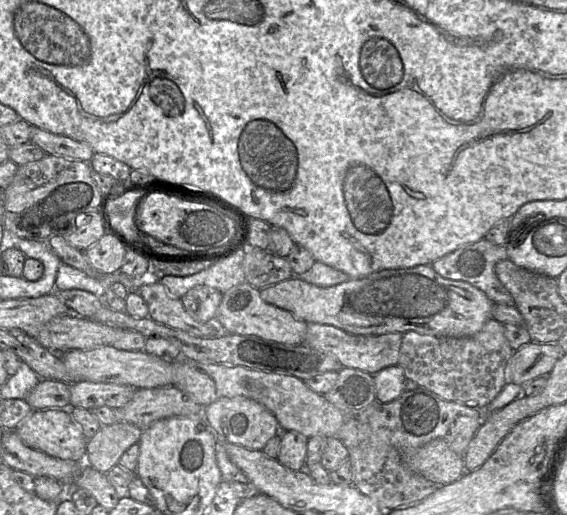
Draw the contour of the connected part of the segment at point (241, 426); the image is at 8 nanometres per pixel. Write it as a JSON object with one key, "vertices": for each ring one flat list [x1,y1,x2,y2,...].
{"vertices":[[220,398,203,408,203,416,219,442,228,442,251,451,262,451,267,442,277,436,277,420,264,406,245,398]]}

